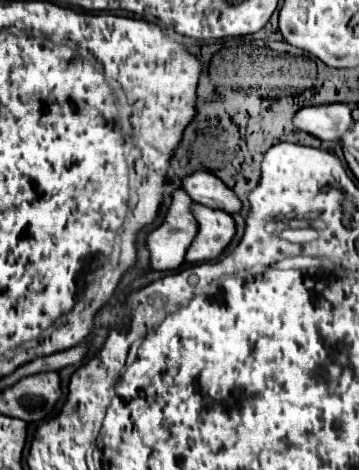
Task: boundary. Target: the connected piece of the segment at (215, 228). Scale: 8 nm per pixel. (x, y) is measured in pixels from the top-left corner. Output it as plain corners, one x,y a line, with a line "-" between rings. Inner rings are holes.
194,206
198,218
198,234
186,254
188,262
208,262
218,258
236,234
236,222
224,210
210,210
206,206

